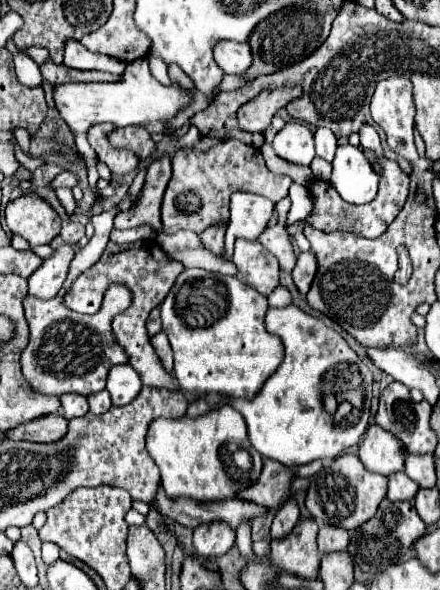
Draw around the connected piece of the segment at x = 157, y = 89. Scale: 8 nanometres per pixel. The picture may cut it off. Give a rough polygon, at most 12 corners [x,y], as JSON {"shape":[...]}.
{"shape":[[147,57],[113,83],[53,87],[75,133],[95,202],[97,155],[85,137],[95,123],[115,127],[171,121],[191,95],[161,85]]}

